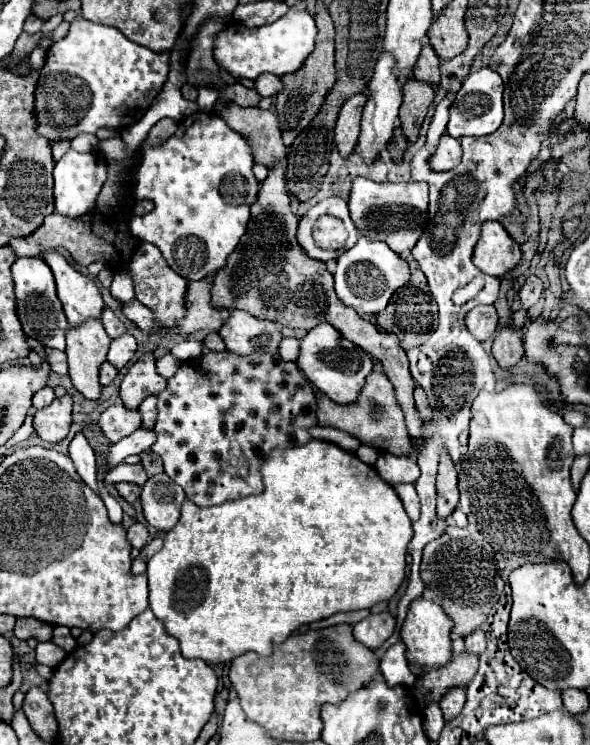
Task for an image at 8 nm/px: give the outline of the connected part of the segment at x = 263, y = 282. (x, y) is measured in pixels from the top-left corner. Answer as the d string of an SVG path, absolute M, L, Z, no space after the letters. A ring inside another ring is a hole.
M272 169L258 191L258 199L250 207L250 221L246 233L240 237L236 249L228 255L226 265L216 271L214 287L212 287L212 303L226 307L226 309L242 309L254 317L270 319L282 323L292 329L312 329L320 321L328 321L340 335L358 347L362 347L372 357L380 359L384 373L392 381L396 389L398 403L406 415L406 427L414 443L420 441L420 425L422 419L416 413L412 391L416 387L410 369L408 357L398 343L394 333L378 331L376 325L362 319L354 309L348 309L340 303L334 293L334 279L332 273L326 271L322 261L316 261L304 253L296 239L298 217L290 209L290 195L284 183L284 169Z

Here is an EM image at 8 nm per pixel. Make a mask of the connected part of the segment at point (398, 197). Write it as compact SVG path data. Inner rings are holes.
M366 177L352 181L348 211L356 229L362 237L372 241L384 241L398 255L406 253L416 245L420 233L428 221L428 185L426 183L376 183Z

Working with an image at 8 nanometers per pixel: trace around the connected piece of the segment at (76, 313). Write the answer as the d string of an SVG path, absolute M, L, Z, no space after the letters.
M46 249L42 253L42 259L48 263L48 267L54 273L58 299L64 307L64 313L68 317L68 323L80 323L88 317L100 317L104 309L102 295L92 279L78 273L58 251Z

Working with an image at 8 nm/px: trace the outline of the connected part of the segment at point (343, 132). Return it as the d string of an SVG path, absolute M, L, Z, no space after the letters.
M356 93L356 95L348 97L344 101L342 109L340 109L340 115L338 115L334 131L336 131L336 145L338 145L340 153L346 155L346 157L356 149L364 103L366 103L366 95L364 93Z

